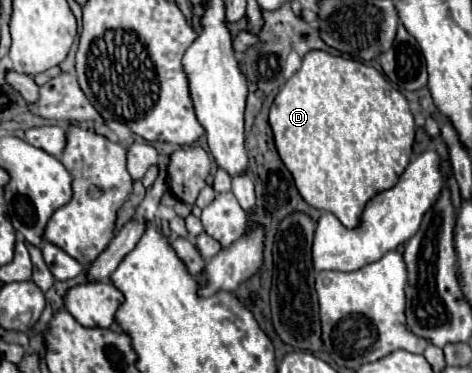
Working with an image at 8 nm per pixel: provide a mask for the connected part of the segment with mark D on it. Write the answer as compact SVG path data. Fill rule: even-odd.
M310 51L304 55L302 59L302 67L286 81L286 85L280 89L280 93L276 95L274 99L274 105L270 107L270 127L274 131L274 141L276 141L276 149L282 157L282 161L286 163L288 171L292 173L294 177L294 183L298 193L302 195L302 199L312 205L314 209L318 211L330 211L332 215L338 217L338 221L346 227L346 229L356 229L360 227L360 221L362 221L362 211L364 207L368 205L368 201L382 193L382 191L388 191L392 189L400 175L404 173L404 169L408 167L410 163L410 155L412 155L412 145L414 145L414 117L412 117L412 111L410 111L410 105L406 101L406 97L400 93L400 91L390 83L382 73L378 73L374 67L370 65L364 65L362 61L350 56L345 55L330 55L326 51Z

